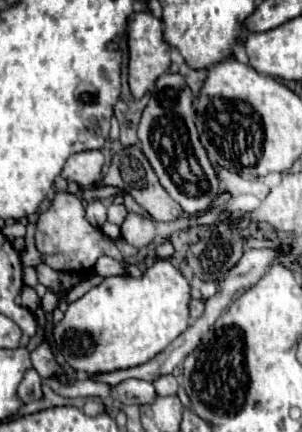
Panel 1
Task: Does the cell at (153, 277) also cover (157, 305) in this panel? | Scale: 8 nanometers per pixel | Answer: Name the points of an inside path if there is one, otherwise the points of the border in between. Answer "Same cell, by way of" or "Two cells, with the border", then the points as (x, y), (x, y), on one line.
Same cell, by way of (157, 291)

